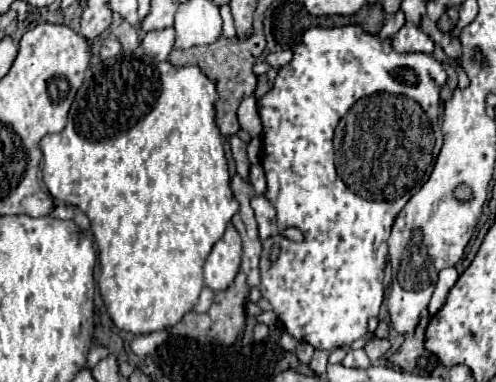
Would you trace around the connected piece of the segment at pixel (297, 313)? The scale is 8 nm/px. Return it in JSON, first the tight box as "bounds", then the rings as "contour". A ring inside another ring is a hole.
{"bounds":[258,25,448,349],"contour":[[[352,25],[338,27],[338,29],[316,27],[316,29],[310,29],[302,35],[302,41],[294,47],[294,59],[278,71],[274,87],[266,93],[266,97],[262,97],[258,101],[260,117],[262,117],[262,125],[264,125],[264,161],[262,161],[262,167],[266,171],[266,181],[268,181],[266,197],[276,209],[278,229],[296,227],[304,235],[304,239],[300,243],[290,241],[286,237],[270,237],[262,243],[264,251],[260,257],[260,271],[262,271],[260,291],[262,291],[262,297],[266,297],[272,303],[284,329],[292,337],[296,337],[298,341],[306,341],[314,349],[332,349],[332,347],[340,347],[344,343],[350,345],[368,333],[366,323],[370,317],[378,315],[382,299],[384,299],[384,265],[386,265],[386,257],[388,257],[390,229],[394,225],[394,219],[402,211],[402,207],[428,181],[428,177],[434,169],[436,157],[440,153],[440,147],[442,147],[442,131],[438,127],[438,113],[440,113],[440,89],[446,85],[446,81],[448,81],[448,75],[446,75],[442,63],[436,61],[432,55],[426,55],[426,53],[400,55],[392,49],[390,39],[380,41],[376,35],[368,35],[360,27],[352,27]],[[390,95],[400,95],[400,97],[404,97],[404,101],[408,101],[408,103],[412,101],[422,111],[420,109],[406,109],[404,105],[402,107],[392,105],[394,117],[398,115],[398,119],[402,119],[402,123],[390,123]],[[274,243],[280,245],[280,255],[276,257],[276,261],[270,259],[270,249]]]}

